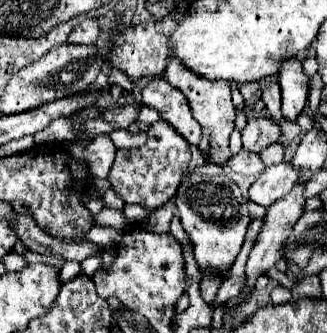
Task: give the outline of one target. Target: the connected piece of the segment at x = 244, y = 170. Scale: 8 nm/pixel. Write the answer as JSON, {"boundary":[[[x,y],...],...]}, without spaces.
{"boundary":[[[241,150],[237,156],[233,156],[227,166],[243,176],[259,176],[265,170],[265,164],[261,162],[259,154],[251,154],[247,150]]]}

